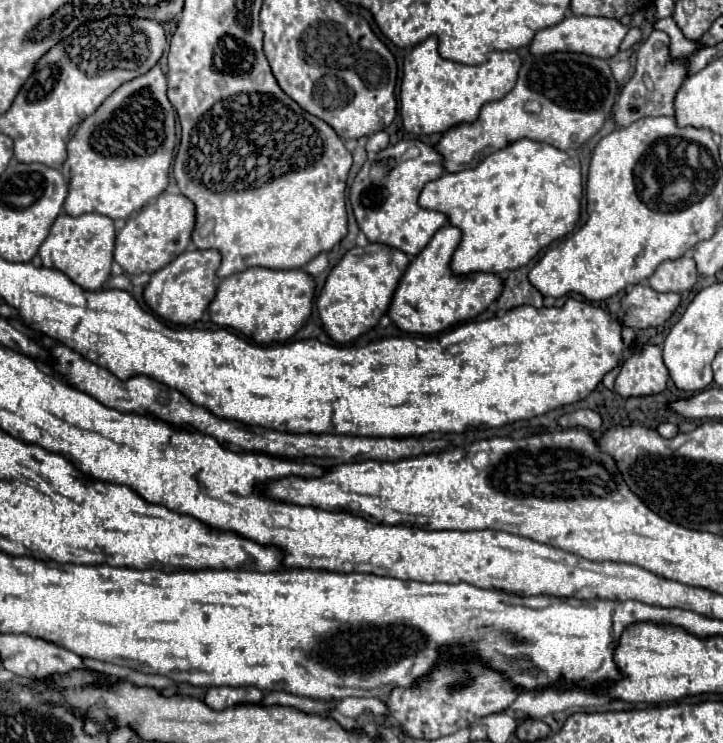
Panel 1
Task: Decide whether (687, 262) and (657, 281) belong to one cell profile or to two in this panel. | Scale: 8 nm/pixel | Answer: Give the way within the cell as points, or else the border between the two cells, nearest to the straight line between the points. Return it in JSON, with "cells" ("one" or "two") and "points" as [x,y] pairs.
{"cells":"one","points":[[671,285]]}

